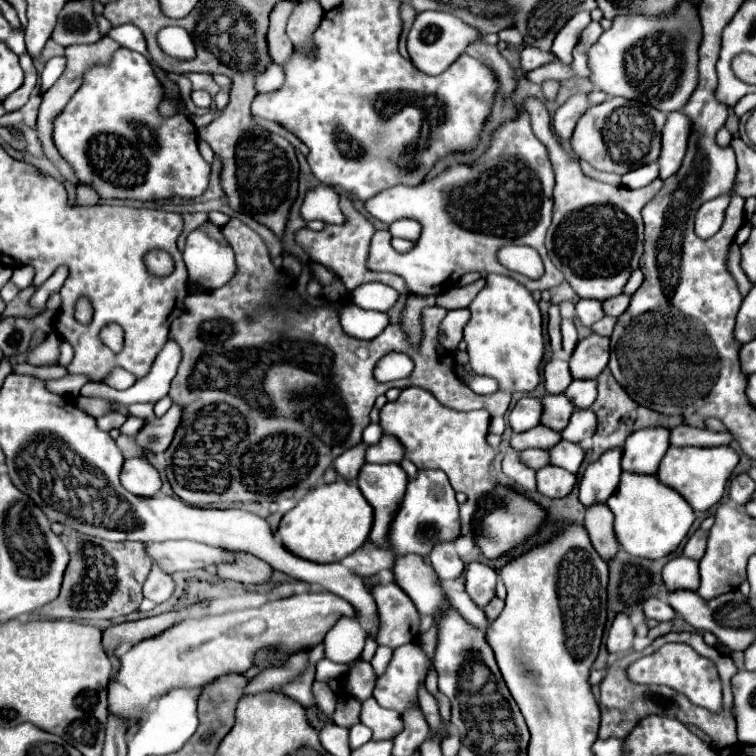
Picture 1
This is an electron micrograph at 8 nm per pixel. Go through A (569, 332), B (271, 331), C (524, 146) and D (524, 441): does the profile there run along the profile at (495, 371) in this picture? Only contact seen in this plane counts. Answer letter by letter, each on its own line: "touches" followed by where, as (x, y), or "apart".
A: apart
B: touches (504, 391)
C: touches (512, 278)
D: apart

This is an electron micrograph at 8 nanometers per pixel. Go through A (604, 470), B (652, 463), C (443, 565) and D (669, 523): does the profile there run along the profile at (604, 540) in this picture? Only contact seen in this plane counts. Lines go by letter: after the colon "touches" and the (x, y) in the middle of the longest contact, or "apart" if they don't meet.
A: touches (595, 503)
B: apart
C: apart
D: touches (612, 525)

